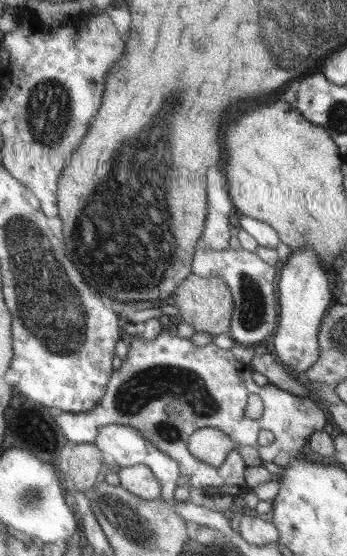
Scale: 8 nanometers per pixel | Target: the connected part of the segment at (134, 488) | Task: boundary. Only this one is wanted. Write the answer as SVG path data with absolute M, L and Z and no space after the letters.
M144 464L117 469L120 487L131 491L139 498L149 501L159 498L163 492L163 484L156 479L152 469Z

